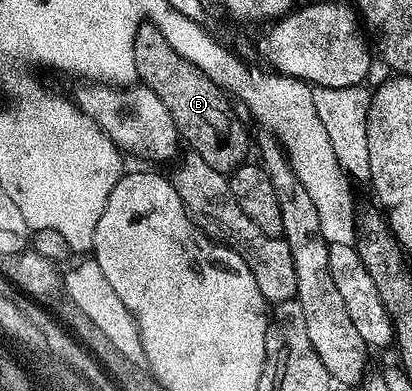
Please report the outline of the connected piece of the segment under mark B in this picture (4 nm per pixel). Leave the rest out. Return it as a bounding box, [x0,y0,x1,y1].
[135,23,251,175]

